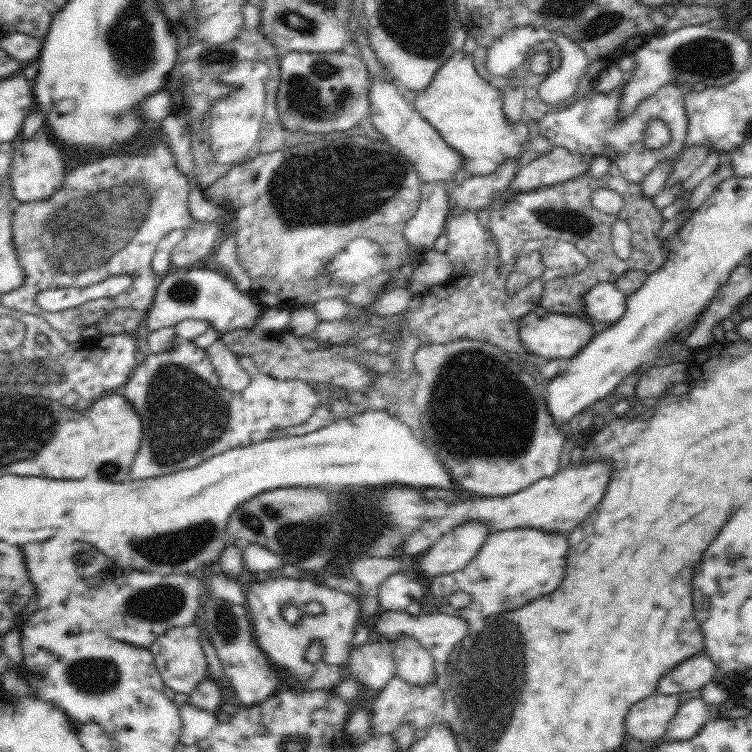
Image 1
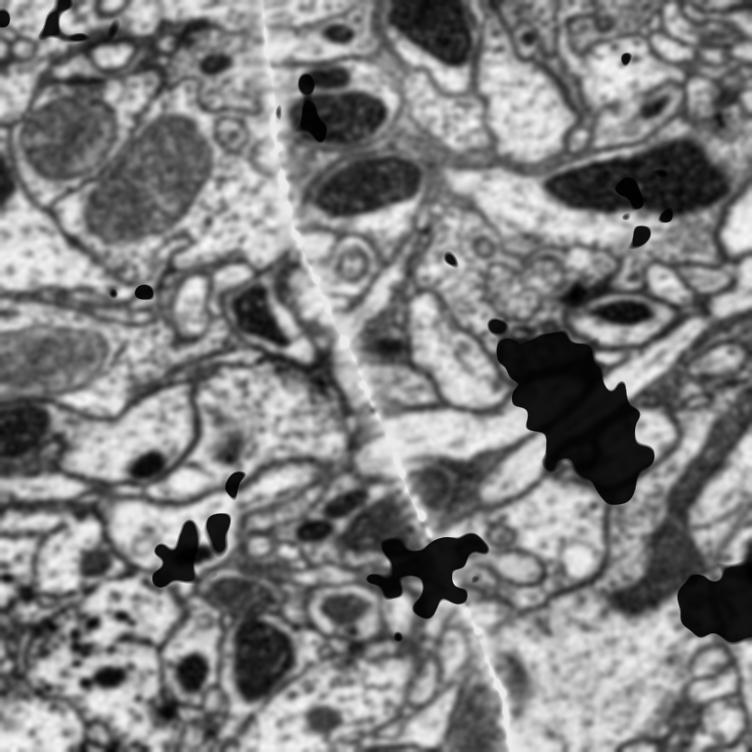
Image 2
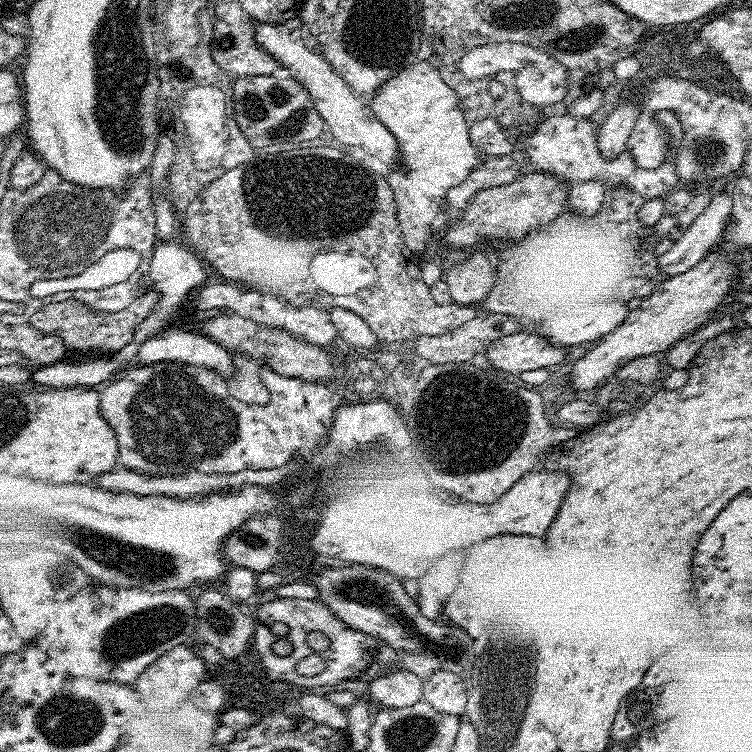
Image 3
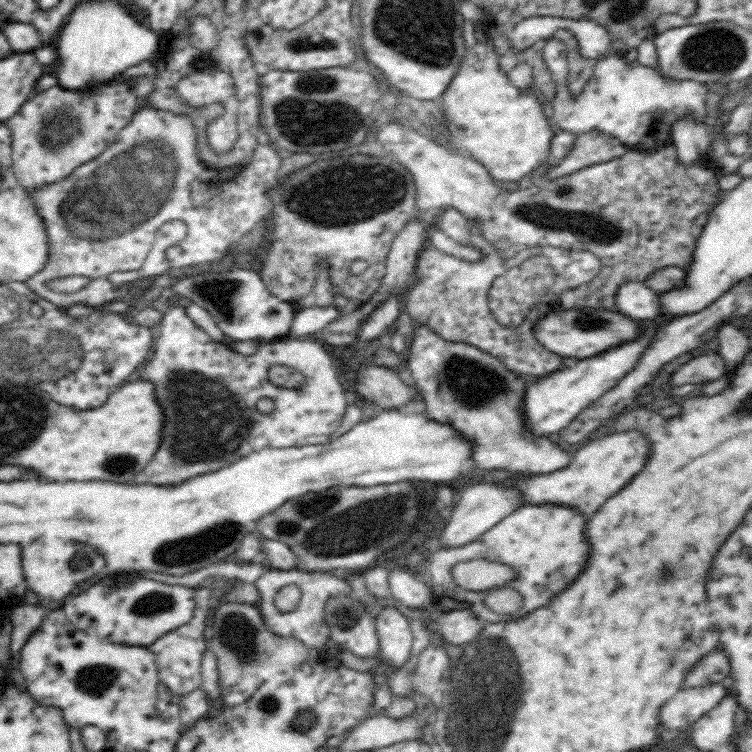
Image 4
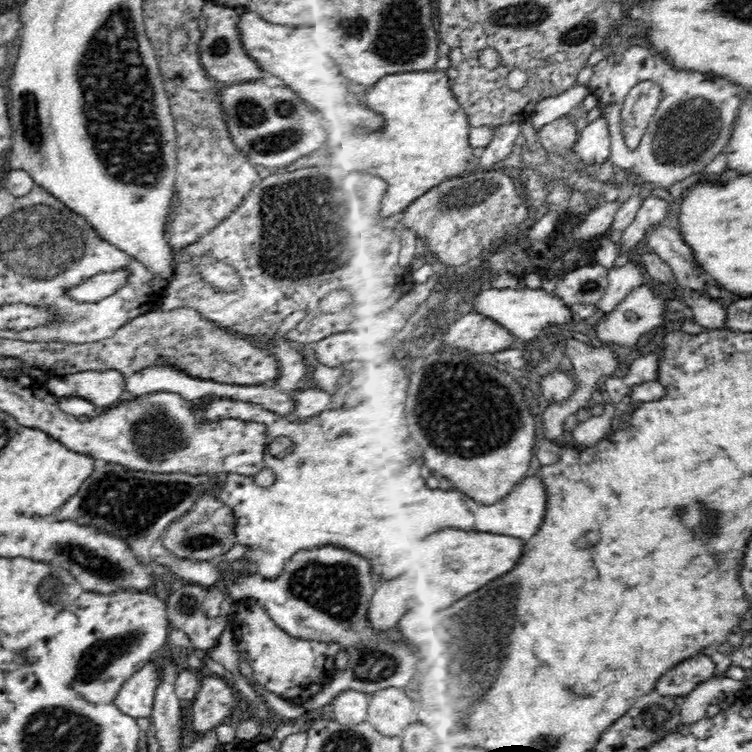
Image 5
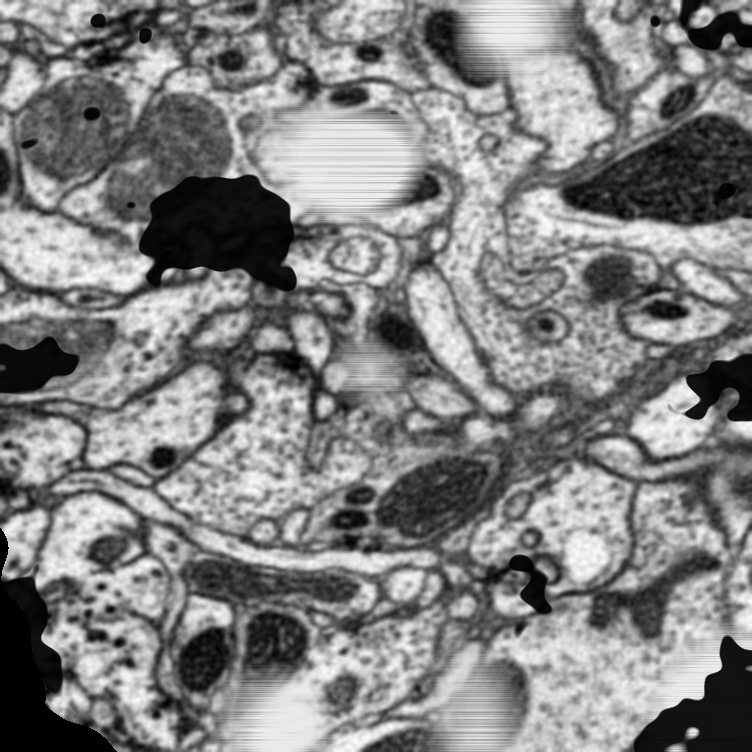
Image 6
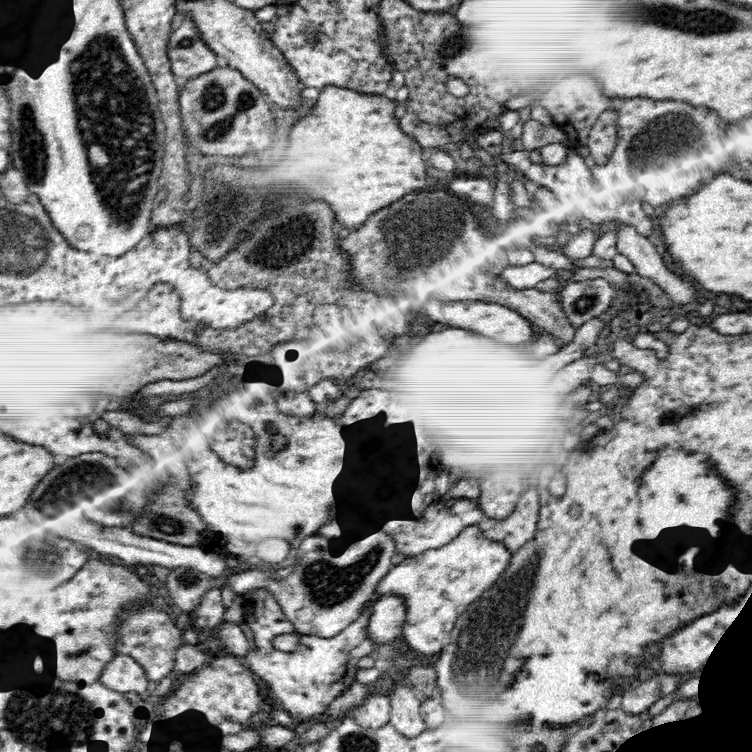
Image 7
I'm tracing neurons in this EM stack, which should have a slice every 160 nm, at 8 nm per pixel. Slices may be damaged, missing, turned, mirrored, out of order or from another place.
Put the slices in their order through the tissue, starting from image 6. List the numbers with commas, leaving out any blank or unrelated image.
6, 2, 4, 1, 3, 5, 7

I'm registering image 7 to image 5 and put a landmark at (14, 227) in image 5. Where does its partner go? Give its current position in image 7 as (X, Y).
(12, 229)

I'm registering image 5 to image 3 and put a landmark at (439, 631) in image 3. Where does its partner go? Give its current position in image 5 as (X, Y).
(398, 633)

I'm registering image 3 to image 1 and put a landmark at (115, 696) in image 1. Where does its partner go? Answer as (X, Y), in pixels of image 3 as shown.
(106, 728)

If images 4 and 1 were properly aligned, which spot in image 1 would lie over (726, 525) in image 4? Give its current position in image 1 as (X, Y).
(717, 524)

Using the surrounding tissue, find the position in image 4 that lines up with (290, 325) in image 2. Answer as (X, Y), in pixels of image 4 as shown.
(287, 317)

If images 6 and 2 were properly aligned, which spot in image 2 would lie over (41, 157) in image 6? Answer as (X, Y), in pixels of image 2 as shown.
(41, 167)

